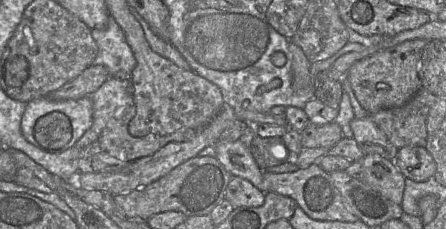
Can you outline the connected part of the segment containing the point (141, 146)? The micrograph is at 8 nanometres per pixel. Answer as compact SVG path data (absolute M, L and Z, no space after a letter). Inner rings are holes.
M136 106L118 108L107 122L97 141L97 148L126 162L154 154L170 142L185 142L192 139L198 130L182 128L168 135L147 135L134 137L128 131L128 124L136 114Z

